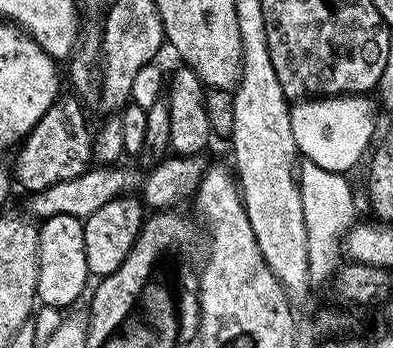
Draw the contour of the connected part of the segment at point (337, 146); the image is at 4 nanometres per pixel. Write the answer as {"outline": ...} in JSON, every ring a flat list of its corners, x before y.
{"outline":[[335,95,295,102,290,115,299,156,310,158,322,169,350,173,372,143,376,103,371,99,366,95]]}

